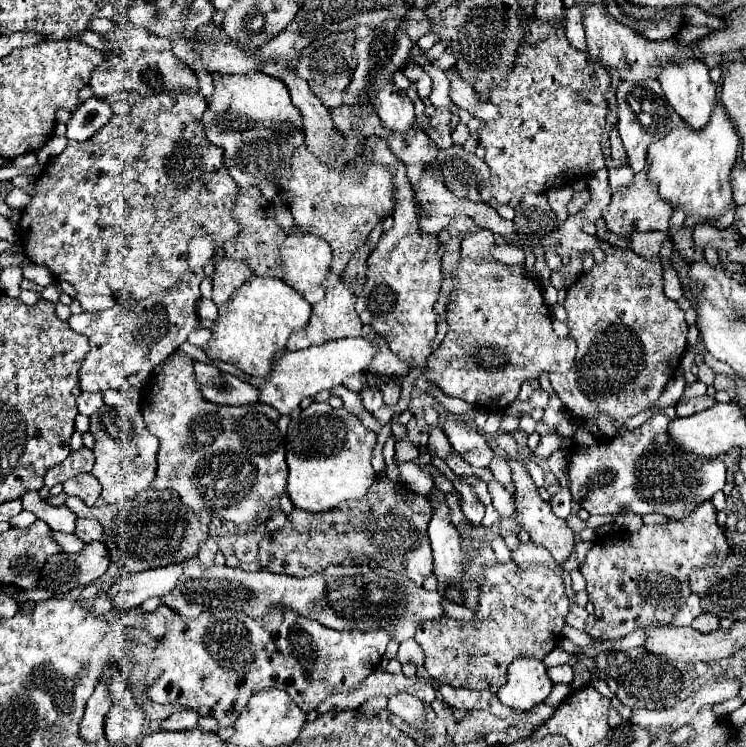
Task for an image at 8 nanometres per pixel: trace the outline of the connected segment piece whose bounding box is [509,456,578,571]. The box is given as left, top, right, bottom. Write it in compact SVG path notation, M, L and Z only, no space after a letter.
M509 456L509 464L511 464L511 472L513 472L513 484L515 484L515 488L517 488L517 490L515 490L515 494L517 494L515 500L517 500L517 518L519 518L521 526L529 532L529 536L533 538L533 542L545 546L545 548L553 554L557 566L562 566L566 571L578 569L577 556L576 553L573 552L573 548L575 548L573 530L565 524L565 520L557 518L557 516L551 512L549 502L543 502L543 500L539 498L537 488L535 488L535 484L533 484L529 472L525 470L525 464L523 464L521 460L517 460L515 456Z

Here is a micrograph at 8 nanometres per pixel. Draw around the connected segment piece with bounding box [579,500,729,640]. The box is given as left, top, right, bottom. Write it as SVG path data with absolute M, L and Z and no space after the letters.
M711 500L703 502L685 520L603 536L587 552L587 560L579 568L587 582L589 602L595 606L595 624L589 634L595 640L619 640L639 626L671 624L671 618L691 594L689 572L719 562L727 552L729 544L715 522Z

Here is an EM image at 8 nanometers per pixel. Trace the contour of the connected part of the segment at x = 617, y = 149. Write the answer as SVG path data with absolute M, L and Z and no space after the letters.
M617 128L611 130L611 156L613 156L613 160L617 160L617 162L623 162L623 160L625 160L625 148L623 148L623 144L621 144L621 138L619 138Z

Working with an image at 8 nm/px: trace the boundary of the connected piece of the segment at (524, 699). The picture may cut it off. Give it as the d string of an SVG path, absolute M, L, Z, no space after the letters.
M517 658L507 670L507 682L497 692L505 706L531 710L551 694L553 682L547 676L547 668L539 658Z

